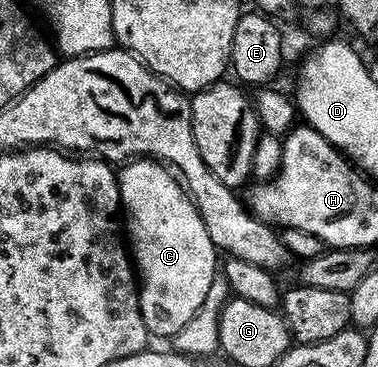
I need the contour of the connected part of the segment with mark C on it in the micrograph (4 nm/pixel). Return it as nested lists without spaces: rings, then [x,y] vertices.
[[[131,159],[117,170],[116,176],[123,207],[124,227],[139,278],[141,315],[144,317],[146,330],[153,338],[173,338],[204,303],[210,283],[218,273],[215,261],[218,250],[212,243],[211,236],[204,227],[203,217],[199,215],[198,208],[189,197],[183,182],[162,162],[153,159]]]

